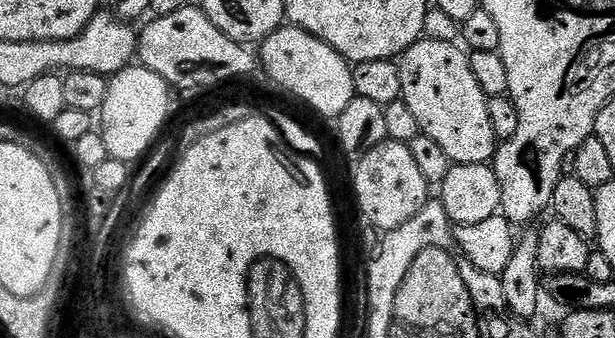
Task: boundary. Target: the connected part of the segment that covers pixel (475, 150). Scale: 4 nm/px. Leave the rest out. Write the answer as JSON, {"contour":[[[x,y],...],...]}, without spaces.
{"contour":[[[421,38],[398,60],[406,106],[418,118],[421,133],[434,138],[453,165],[488,164],[498,147],[494,126],[490,126],[489,97],[474,79],[468,58],[469,53],[459,43]]]}

